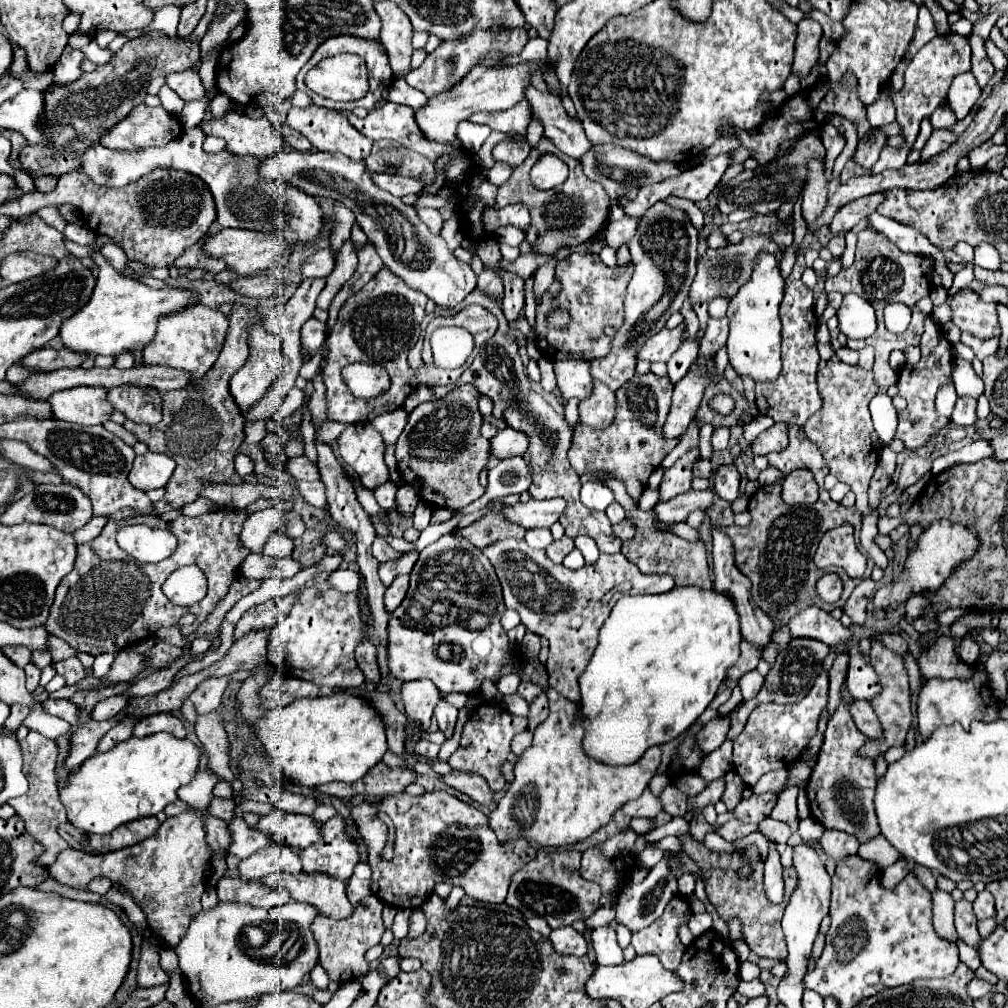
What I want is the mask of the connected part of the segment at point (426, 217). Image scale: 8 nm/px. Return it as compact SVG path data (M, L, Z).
M419 208L419 210L417 210L417 214L419 214L421 222L425 222L425 224L429 226L431 234L435 234L435 236L439 236L439 234L441 234L443 218L441 218L439 210L435 210L435 208Z

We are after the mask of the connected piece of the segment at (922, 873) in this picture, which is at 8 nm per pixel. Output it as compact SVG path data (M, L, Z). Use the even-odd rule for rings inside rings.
M913 864L911 866L913 868L913 872L917 874L917 878L929 888L929 892L935 892L937 890L937 880L935 880L935 876L933 876L933 872L929 872L927 868L923 868L923 866L917 866L917 864Z

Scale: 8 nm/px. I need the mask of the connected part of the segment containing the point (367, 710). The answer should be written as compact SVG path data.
M333 692L329 696L301 698L285 708L269 710L257 724L259 740L269 766L293 784L313 788L327 782L355 782L373 764L381 762L387 740L381 716L353 692Z

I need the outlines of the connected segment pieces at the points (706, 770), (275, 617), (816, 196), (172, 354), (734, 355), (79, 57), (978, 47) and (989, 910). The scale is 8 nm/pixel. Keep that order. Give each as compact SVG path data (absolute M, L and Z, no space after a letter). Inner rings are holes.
M727 738L713 754L709 754L705 764L699 768L699 776L707 782L725 776L725 772L731 768L731 748L733 748L733 740Z
M291 592L289 596L283 596L283 598L271 598L263 604L257 604L253 608L249 608L243 618L237 622L237 628L235 628L235 636L233 640L241 638L243 634L247 634L249 630L257 630L257 628L271 628L273 624L285 620L285 616L289 614L291 606L295 604L295 600L299 598L301 592Z
M809 162L809 176L803 188L803 218L815 222L827 204L827 180L821 162Z
M193 306L189 310L165 316L157 324L157 334L155 340L143 348L143 358L145 364L163 364L171 368L183 368L193 374L191 382L199 380L217 360L225 336L229 330L227 316L223 316L219 310L207 308L207 306Z
M761 252L753 268L751 280L737 292L737 296L729 302L729 310L727 310L729 364L733 366L733 370L741 380L751 378L755 382L773 382L781 372L779 304L783 300L783 292L785 292L785 282L779 274L773 254Z
M66 45L57 66L53 68L53 84L71 84L73 80L79 80L79 76L83 74L81 70L83 60L85 54L81 50Z
M974 35L969 39L969 43L972 49L971 72L975 74L975 78L977 78L977 82L981 84L981 88L985 88L985 84L987 84L987 82L989 82L989 78L993 76L995 68L993 68L991 60L987 58L984 39Z
M987 890L979 892L979 896L973 902L973 908L975 908L977 920L985 920L985 918L993 918L995 916L995 900Z

